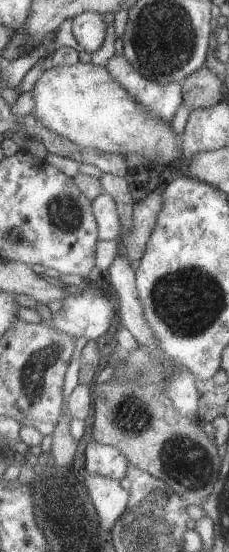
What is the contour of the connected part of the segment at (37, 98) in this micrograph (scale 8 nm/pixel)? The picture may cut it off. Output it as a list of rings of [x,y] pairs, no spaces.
[[[94,62],[76,63],[45,70],[34,86],[34,109],[38,118],[54,132],[69,138],[84,148],[98,149],[107,153],[144,154],[154,166],[170,166],[178,162],[184,152],[184,135],[178,134],[170,121],[161,119],[156,111],[147,109],[137,101],[104,65]]]

